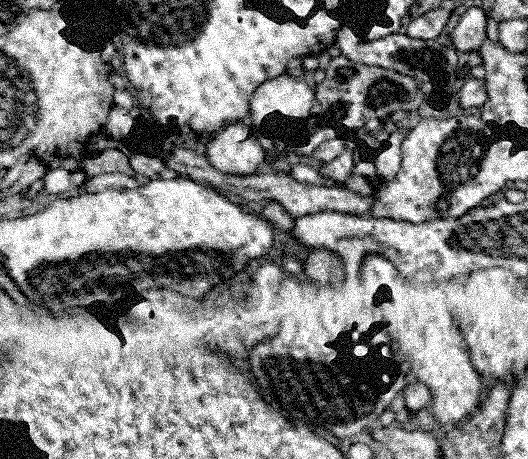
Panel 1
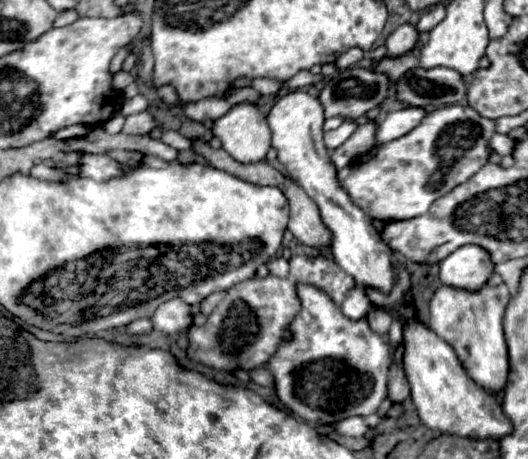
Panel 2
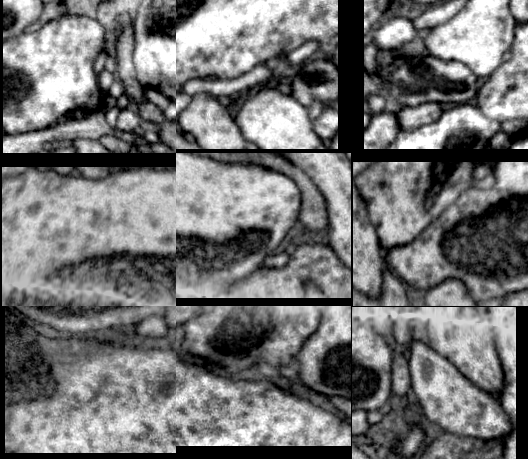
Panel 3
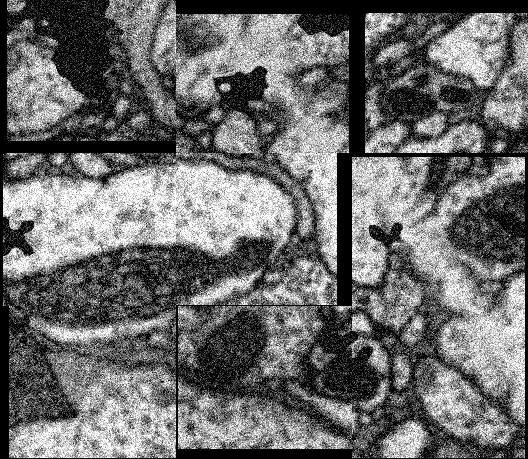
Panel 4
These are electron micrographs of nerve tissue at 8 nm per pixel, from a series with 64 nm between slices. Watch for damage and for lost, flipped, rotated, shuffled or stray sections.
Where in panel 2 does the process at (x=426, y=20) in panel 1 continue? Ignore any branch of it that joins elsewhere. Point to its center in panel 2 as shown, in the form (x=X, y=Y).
(x=403, y=40)

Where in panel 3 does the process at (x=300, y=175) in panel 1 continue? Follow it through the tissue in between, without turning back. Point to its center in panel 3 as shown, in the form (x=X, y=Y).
(x=411, y=186)

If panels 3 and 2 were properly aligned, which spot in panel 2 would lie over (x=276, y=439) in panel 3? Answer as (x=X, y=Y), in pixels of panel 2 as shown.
(x=263, y=455)

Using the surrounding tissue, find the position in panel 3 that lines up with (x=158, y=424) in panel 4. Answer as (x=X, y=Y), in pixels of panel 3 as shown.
(x=156, y=414)

